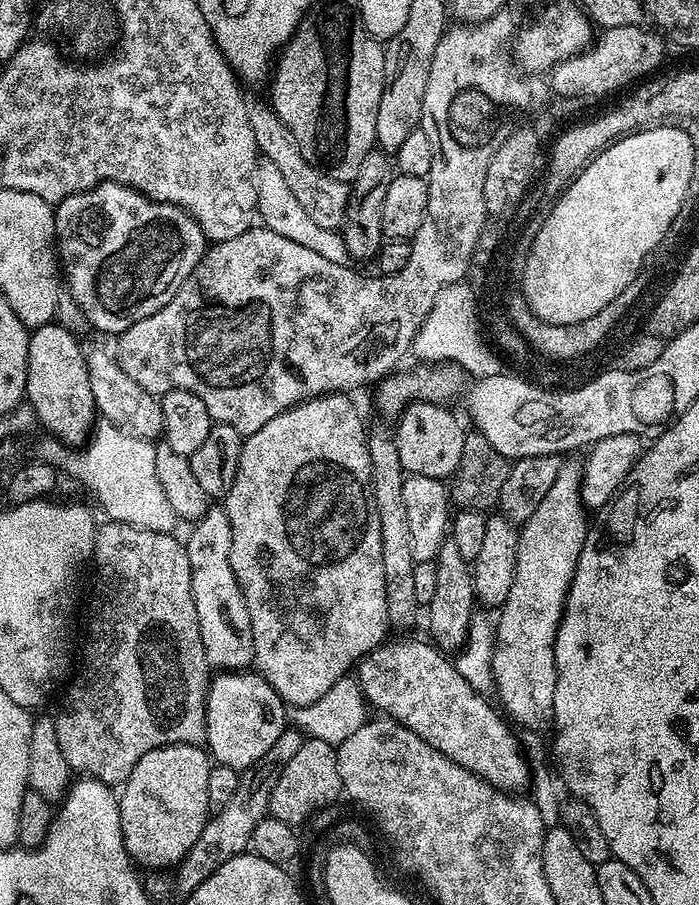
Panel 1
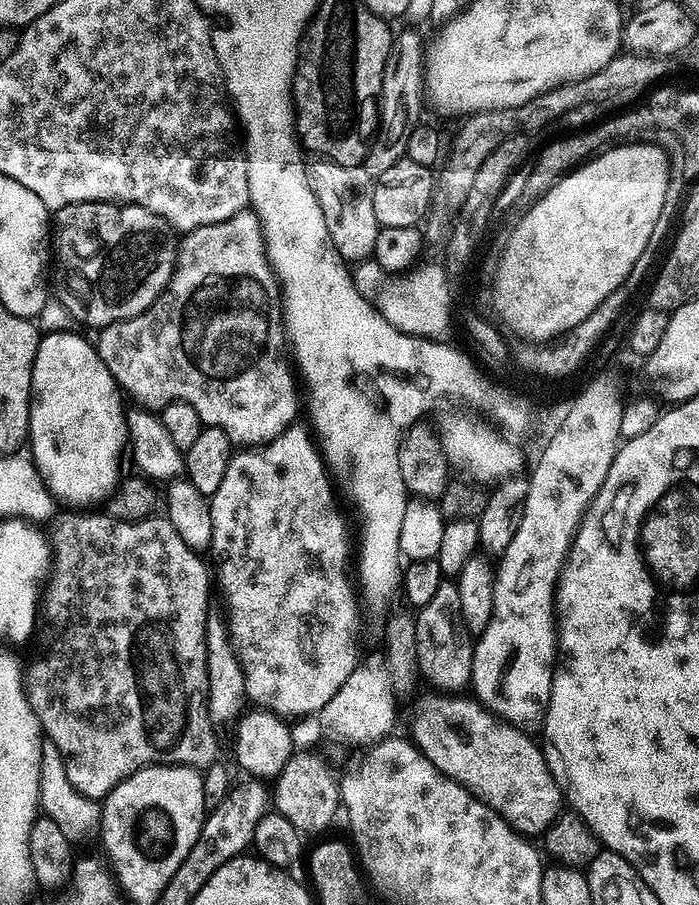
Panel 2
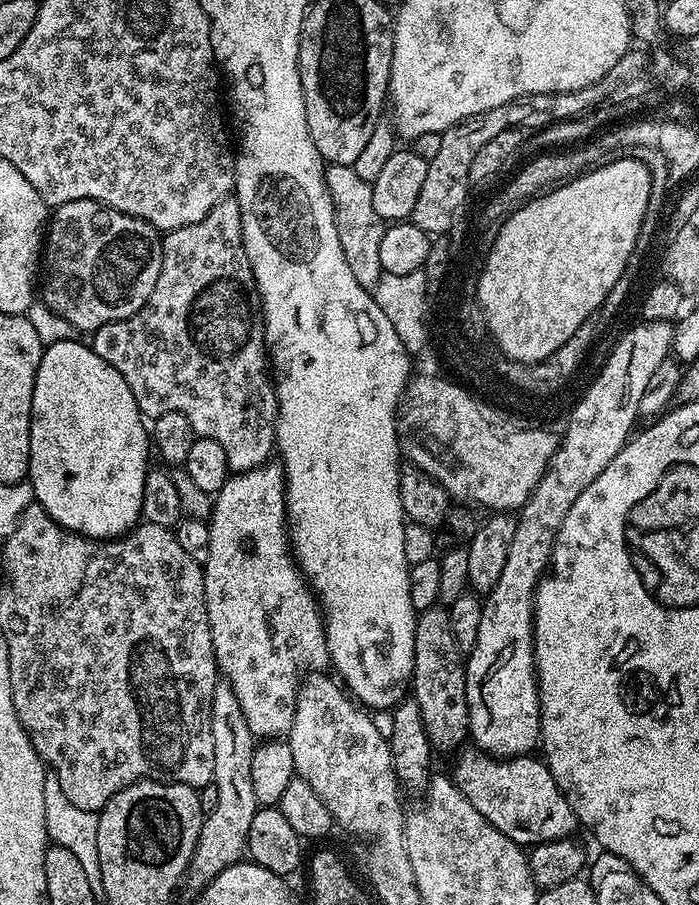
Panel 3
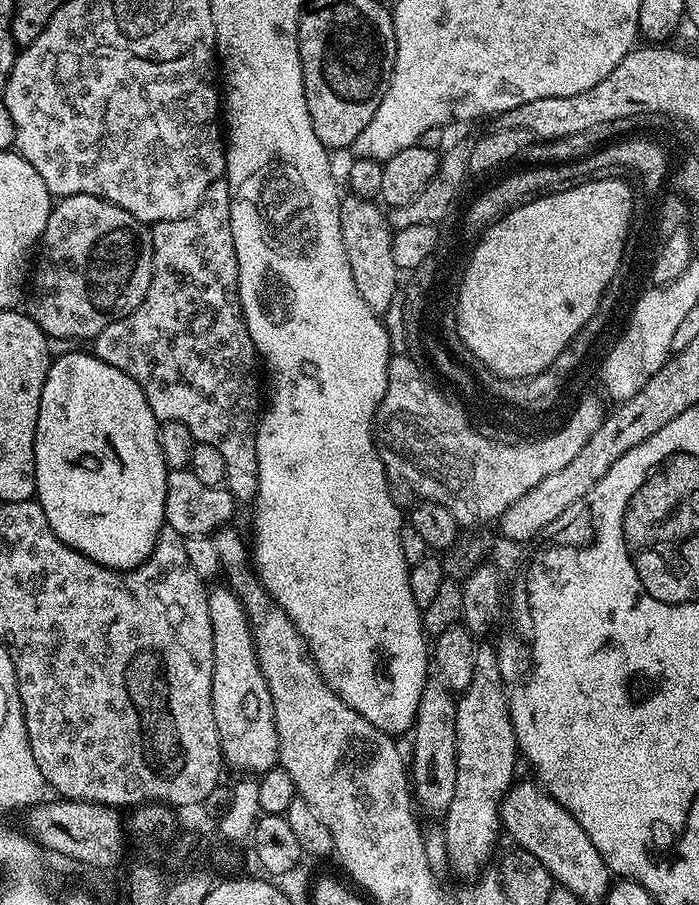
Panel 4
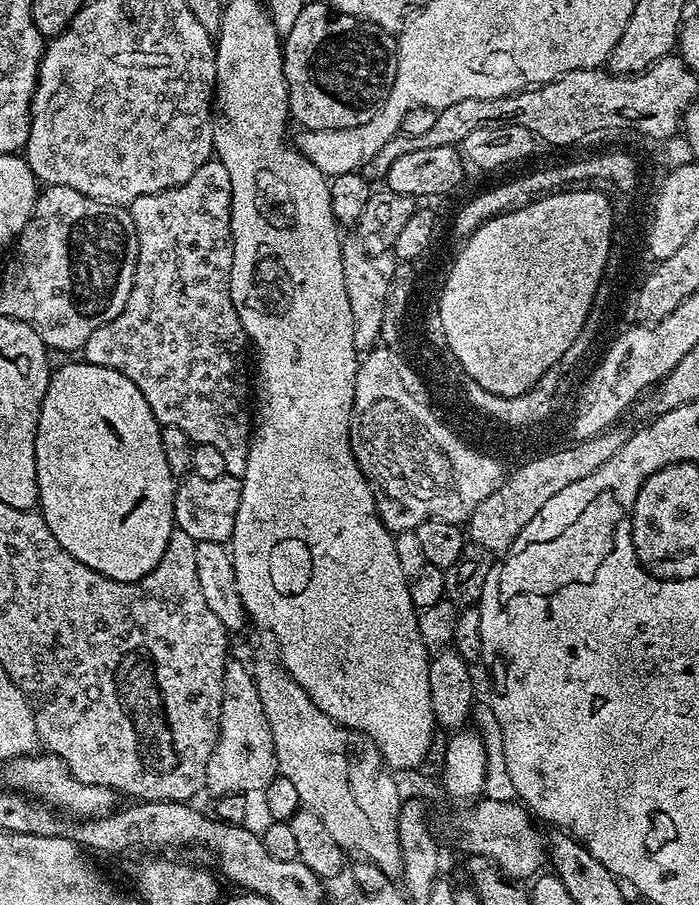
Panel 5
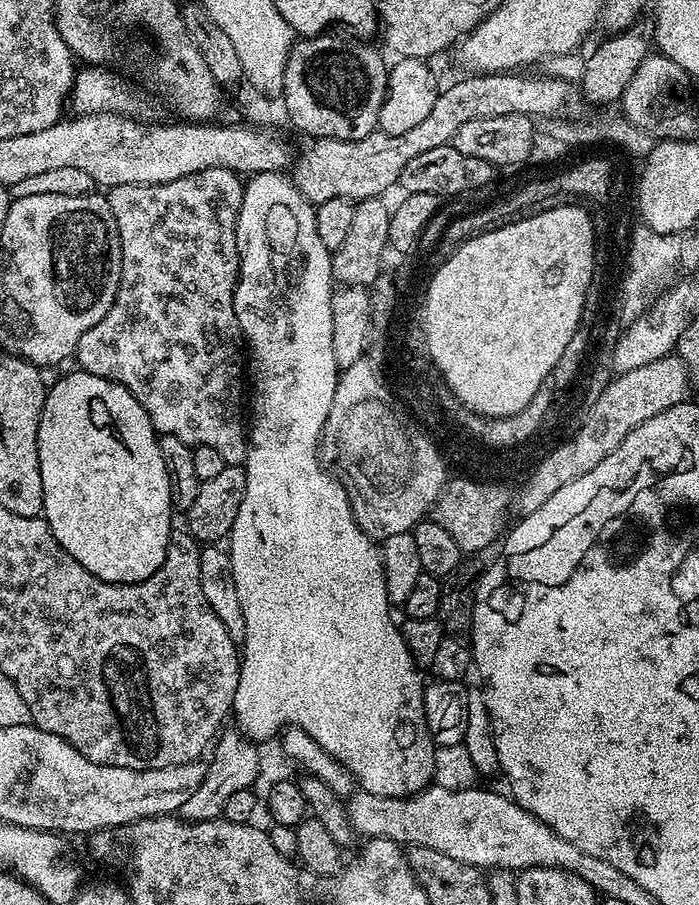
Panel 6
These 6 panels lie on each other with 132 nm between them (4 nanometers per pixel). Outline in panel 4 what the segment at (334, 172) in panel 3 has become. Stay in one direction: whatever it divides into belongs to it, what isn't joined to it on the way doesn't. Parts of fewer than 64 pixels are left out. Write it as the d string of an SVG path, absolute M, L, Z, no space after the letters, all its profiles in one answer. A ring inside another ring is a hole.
M345 195L340 202L340 229L342 246L346 246L346 262L350 262L350 274L354 274L354 286L358 286L362 302L366 302L372 312L384 314L398 298L398 269L394 266L392 254L393 229L385 213L380 213L379 207L381 208L379 203L364 200L360 196Z

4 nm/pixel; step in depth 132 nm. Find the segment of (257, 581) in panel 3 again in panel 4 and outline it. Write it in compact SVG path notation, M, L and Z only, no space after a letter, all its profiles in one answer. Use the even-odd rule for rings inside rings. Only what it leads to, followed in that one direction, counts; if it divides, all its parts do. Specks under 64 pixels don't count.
M221 586L213 587L208 593L208 613L214 634L212 709L220 738L220 755L227 767L229 764L237 768L240 774L263 774L277 767L280 743L274 722L274 702L259 668L246 610L229 587Z

